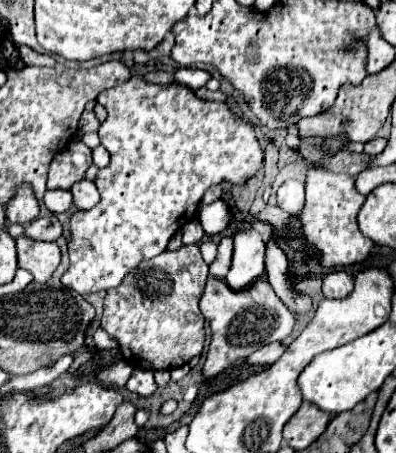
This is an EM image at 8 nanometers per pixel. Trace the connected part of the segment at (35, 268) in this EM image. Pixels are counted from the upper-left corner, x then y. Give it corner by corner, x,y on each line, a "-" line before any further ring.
18,236
16,250
18,268
28,270
34,276
34,282
46,282
60,264
60,248
56,242
40,242

